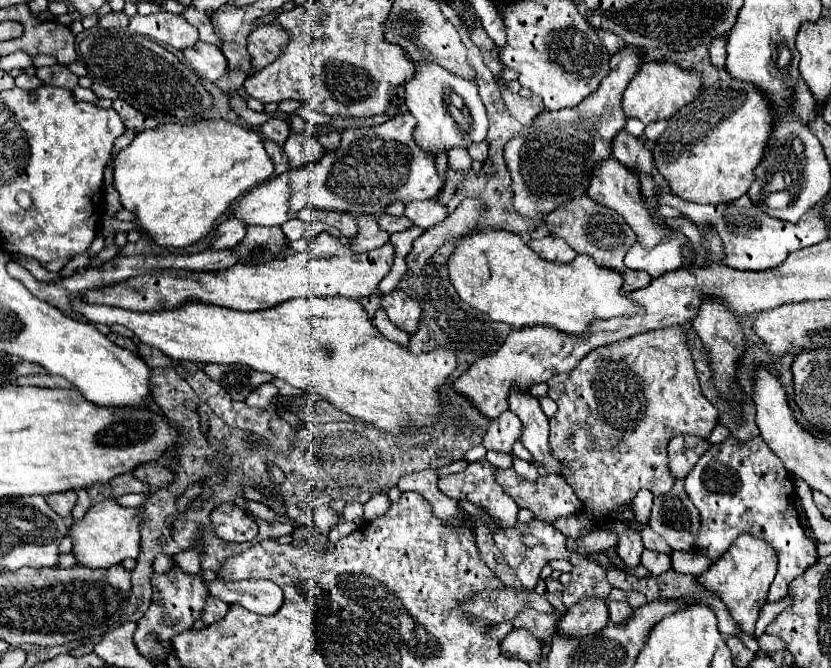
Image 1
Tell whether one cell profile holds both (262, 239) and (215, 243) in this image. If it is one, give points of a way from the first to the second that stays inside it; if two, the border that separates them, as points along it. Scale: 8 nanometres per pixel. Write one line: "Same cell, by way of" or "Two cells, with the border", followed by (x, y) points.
Two cells, with the border (233, 249), (234, 246), (237, 246), (240, 243), (240, 240), (244, 238), (248, 228)

